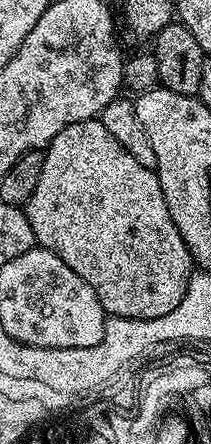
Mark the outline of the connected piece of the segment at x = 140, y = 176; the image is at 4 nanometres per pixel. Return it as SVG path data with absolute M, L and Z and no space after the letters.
M100 118L75 121L75 125L67 125L67 129L56 135L49 146L44 148L44 152L45 160L43 173L39 173L39 185L35 185L35 193L31 193L23 208L27 221L31 221L31 233L35 233L37 246L55 253L55 257L59 257L59 261L63 261L67 269L75 269L75 273L79 273L79 277L83 277L83 281L87 281L87 285L95 289L106 316L115 319L154 319L163 317L163 313L171 313L171 309L175 309L175 305L179 305L179 301L183 301L187 293L189 278L195 273L195 264L183 237L179 237L179 229L175 229L175 221L171 221L171 213L167 209L167 201L163 197L156 170L147 165L139 165L139 161L135 161L135 157L131 157L131 153L127 153L127 149L123 149L123 145L119 145L119 141L111 137L111 133L107 133L107 129L103 129Z

